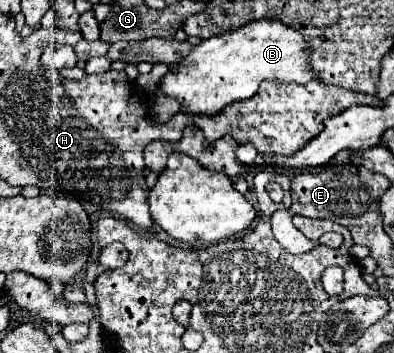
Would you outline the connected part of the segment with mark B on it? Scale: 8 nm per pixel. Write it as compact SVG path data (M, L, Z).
M250 21L244 27L200 41L160 79L158 89L174 97L190 115L214 117L234 101L250 99L260 81L308 83L316 75L308 63L308 45L298 31L280 21Z

